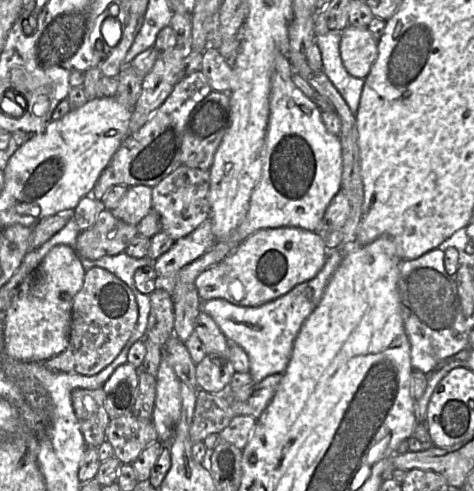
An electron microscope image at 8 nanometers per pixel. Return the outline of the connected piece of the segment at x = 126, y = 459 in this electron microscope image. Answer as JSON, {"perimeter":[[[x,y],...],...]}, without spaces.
{"perimeter":[[[132,413],[110,420],[106,429],[106,441],[123,464],[132,464],[157,438],[152,419],[139,419]]]}

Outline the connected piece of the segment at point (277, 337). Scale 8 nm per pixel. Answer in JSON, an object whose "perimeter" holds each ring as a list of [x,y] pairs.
{"perimeter":[[[341,249],[331,250],[323,268],[314,278],[296,285],[283,296],[261,306],[238,306],[224,299],[201,301],[201,310],[215,321],[228,341],[234,341],[246,352],[253,383],[259,383],[274,373],[284,373],[291,357],[294,340],[304,321],[321,301],[325,288],[340,265],[342,257]]]}

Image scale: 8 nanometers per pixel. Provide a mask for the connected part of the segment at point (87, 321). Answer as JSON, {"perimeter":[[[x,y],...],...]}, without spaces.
{"perimeter":[[[93,267],[86,271],[82,288],[74,297],[68,346],[43,363],[52,372],[95,375],[119,355],[137,320],[138,305],[132,290],[108,270]]]}

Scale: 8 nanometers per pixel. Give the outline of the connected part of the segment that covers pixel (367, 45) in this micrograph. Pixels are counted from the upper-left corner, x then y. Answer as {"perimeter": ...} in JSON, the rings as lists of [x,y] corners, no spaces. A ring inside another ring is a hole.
{"perimeter":[[[348,25],[341,33],[340,55],[346,71],[365,79],[377,59],[378,41],[368,28]]]}

